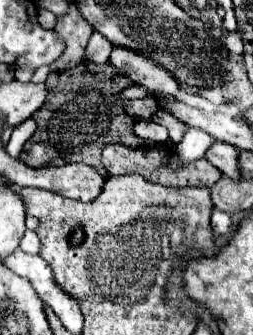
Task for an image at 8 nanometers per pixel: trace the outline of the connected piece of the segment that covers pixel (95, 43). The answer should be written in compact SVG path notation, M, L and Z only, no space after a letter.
M93 33L87 45L87 59L95 61L95 63L105 63L109 61L109 53L113 49L113 43L109 43L101 33Z

